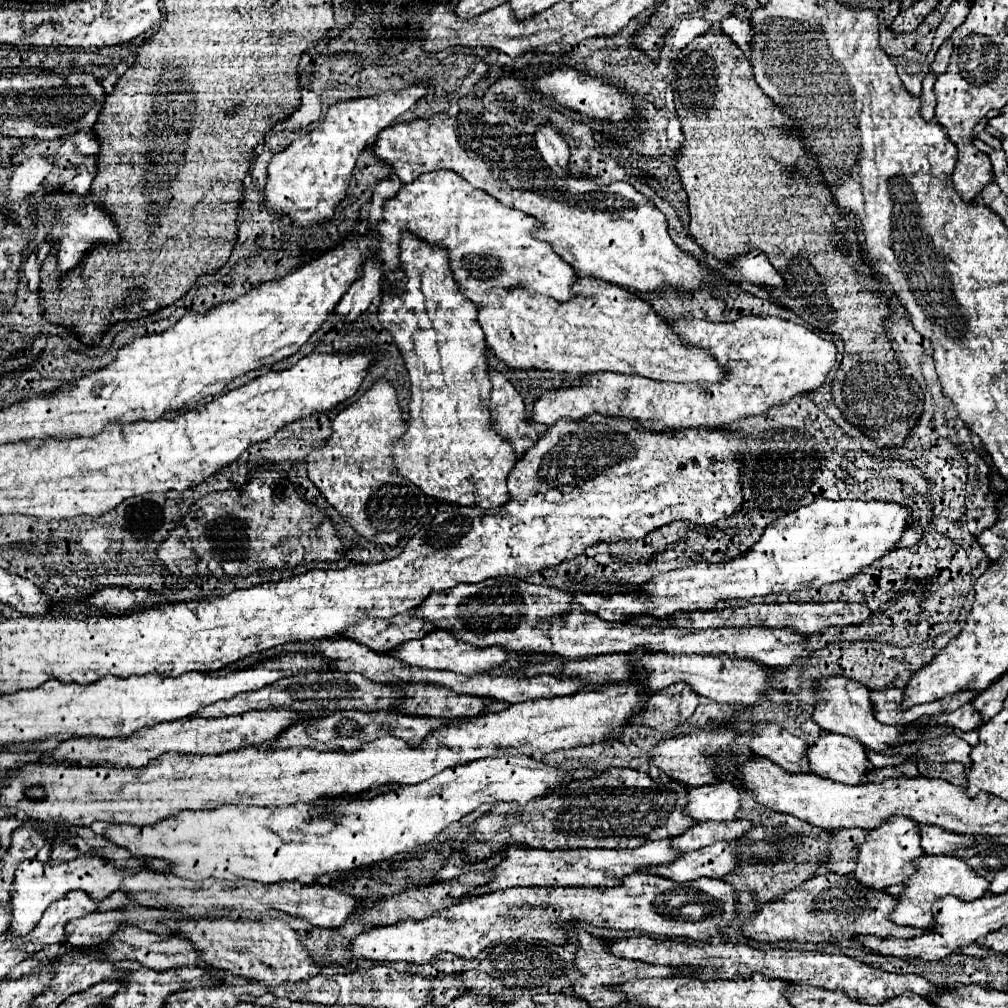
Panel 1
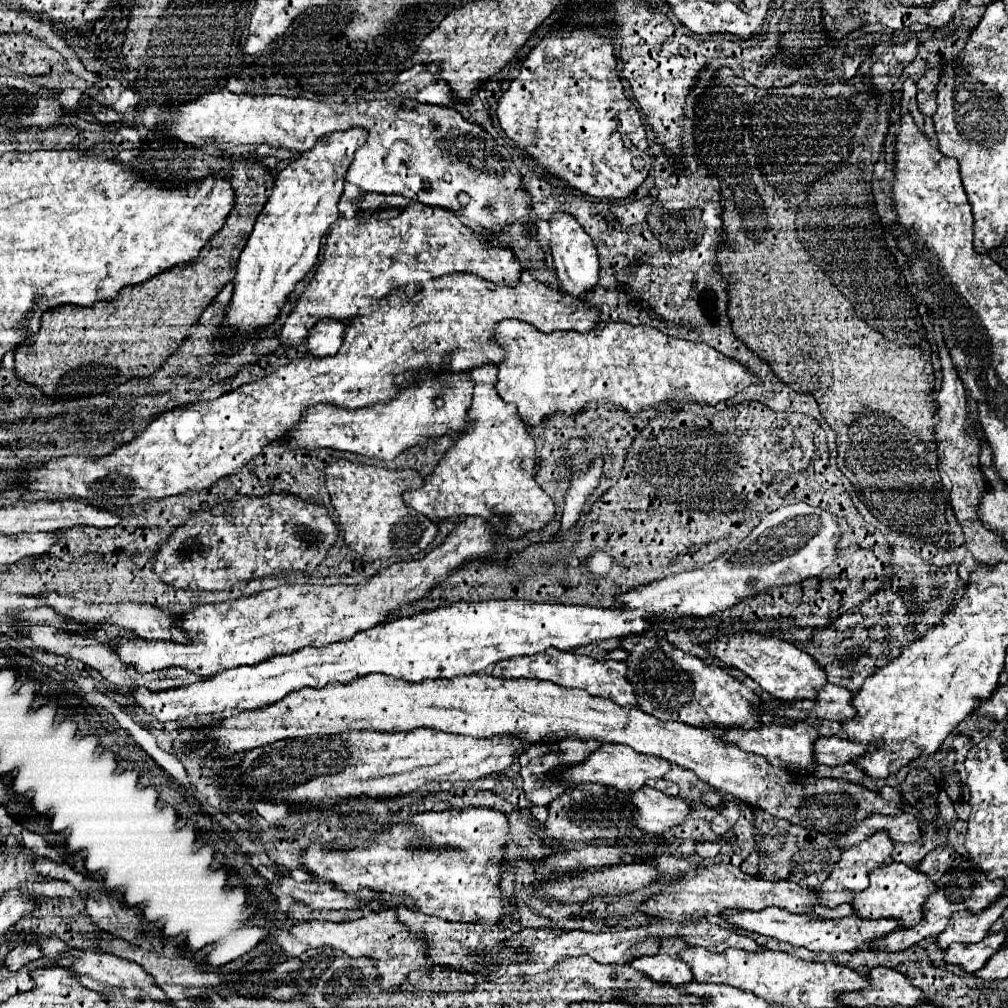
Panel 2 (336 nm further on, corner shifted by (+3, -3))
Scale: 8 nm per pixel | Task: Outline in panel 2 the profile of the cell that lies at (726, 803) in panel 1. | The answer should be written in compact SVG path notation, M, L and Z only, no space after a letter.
M642 787L632 793L638 807L636 825L650 835L662 835L672 827L682 825L692 813L692 801L686 797L672 797L654 787Z

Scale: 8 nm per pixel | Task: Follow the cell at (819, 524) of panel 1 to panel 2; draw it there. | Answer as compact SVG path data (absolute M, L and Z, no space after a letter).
M806 503L786 505L776 511L770 511L762 517L760 525L738 545L730 547L724 555L716 557L702 569L682 571L674 577L666 577L660 581L652 581L648 585L640 585L626 593L620 593L620 607L588 607L588 605L562 605L562 603L532 603L532 601L482 601L468 603L458 601L448 607L440 607L434 611L422 611L414 617L400 617L390 623L382 623L374 629L360 631L354 639L338 641L326 647L304 647L292 655L278 655L274 659L262 661L250 667L236 667L230 671L222 671L204 681L192 683L190 687L178 687L174 691L146 691L144 687L134 687L132 697L136 705L146 713L154 715L158 721L174 721L176 717L192 717L192 715L214 715L228 709L258 709L272 705L286 697L290 691L298 691L302 687L324 687L328 683L340 681L348 683L356 677L370 673L384 673L396 679L406 681L422 681L422 679L438 679L438 677L458 677L482 673L486 667L520 655L532 655L546 651L548 647L556 647L562 651L576 649L580 645L588 645L594 641L606 641L612 637L636 637L646 633L654 625L654 617L662 619L678 619L678 617L708 617L718 615L730 607L734 607L742 599L756 597L758 593L778 587L800 583L802 579L820 575L830 563L836 559L836 543L840 539L840 525L830 511L820 507L812 507Z

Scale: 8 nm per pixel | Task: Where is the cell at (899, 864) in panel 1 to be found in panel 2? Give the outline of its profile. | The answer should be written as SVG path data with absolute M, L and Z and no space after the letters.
M876 831L872 837L864 839L858 845L852 845L850 849L846 849L840 857L840 861L836 863L834 871L830 873L830 877L822 883L820 891L820 905L826 907L838 907L840 903L852 903L854 895L858 895L858 891L866 889L866 877L872 869L890 863L892 859L892 851L894 851L894 841L890 839L890 835L886 835L886 831Z

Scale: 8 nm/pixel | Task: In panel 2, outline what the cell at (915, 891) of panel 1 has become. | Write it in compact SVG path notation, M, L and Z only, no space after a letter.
M888 863L870 873L870 885L858 893L852 901L854 909L858 915L864 919L878 919L878 917L890 917L890 919L900 919L900 927L914 927L922 921L924 917L924 901L930 897L938 887L932 883L928 875L922 875L922 871L912 869L904 863Z

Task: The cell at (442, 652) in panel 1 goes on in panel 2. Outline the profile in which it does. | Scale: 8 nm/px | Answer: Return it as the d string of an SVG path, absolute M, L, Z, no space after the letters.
M550 651L538 653L538 655L526 655L522 659L502 659L502 663L494 665L490 675L500 677L500 679L542 679L542 681L552 681L562 687L572 687L572 689L584 689L590 695L610 699L618 705L636 705L636 693L632 683L628 681L628 667L624 661L600 661L588 655L578 655L572 651Z

